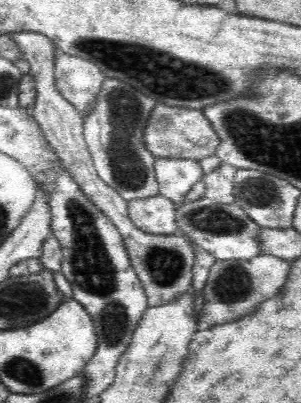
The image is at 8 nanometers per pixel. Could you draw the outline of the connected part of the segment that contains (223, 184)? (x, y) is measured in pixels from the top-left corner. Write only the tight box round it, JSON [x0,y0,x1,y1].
[203,163,236,204]

